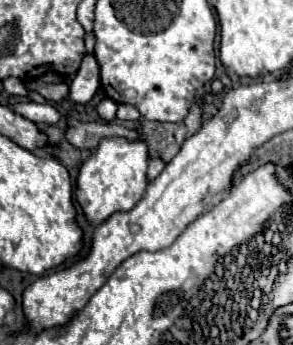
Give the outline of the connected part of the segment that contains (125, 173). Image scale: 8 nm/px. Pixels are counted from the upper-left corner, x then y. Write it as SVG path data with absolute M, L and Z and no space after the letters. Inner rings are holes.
M103 139L99 147L91 153L91 157L81 165L75 199L81 205L87 221L91 225L99 225L109 219L109 215L117 211L131 211L147 187L147 147L143 141L127 141L127 139Z

